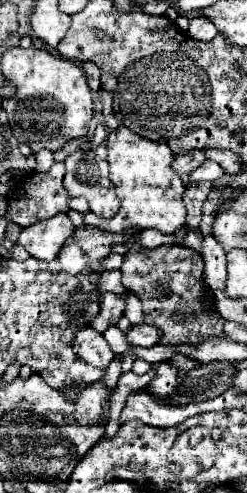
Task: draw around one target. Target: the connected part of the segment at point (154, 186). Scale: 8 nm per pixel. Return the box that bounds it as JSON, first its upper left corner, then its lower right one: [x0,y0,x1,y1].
[85,125,186,235]

